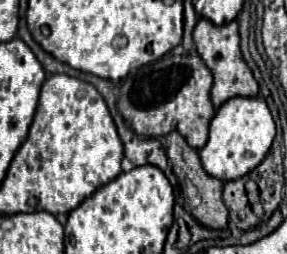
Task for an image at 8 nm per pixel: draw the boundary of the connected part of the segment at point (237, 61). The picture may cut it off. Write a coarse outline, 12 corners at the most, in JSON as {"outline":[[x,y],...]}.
{"outline":[[200,18],[194,44],[214,84],[214,108],[258,96],[242,58],[238,22]]}

